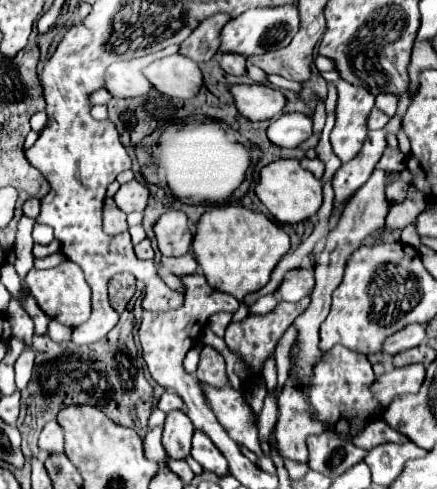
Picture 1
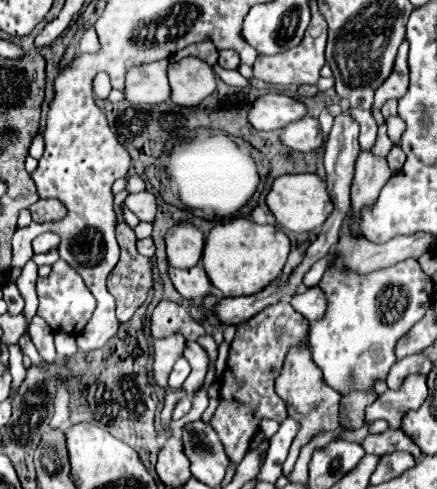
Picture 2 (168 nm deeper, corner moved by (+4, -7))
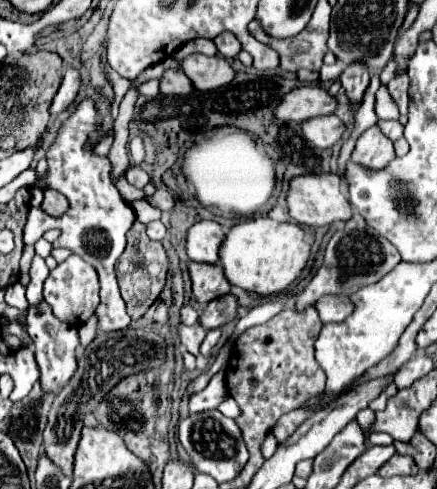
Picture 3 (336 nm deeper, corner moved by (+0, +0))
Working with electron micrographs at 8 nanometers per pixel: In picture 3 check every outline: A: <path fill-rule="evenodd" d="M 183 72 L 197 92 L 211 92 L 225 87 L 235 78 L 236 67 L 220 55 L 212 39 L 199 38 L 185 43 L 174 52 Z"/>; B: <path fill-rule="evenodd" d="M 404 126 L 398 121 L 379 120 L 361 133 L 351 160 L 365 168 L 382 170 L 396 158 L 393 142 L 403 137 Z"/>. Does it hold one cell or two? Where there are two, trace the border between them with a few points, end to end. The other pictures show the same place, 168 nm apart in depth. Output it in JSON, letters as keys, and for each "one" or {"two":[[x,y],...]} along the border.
{"A":{"two":[[218,54],[192,53],[181,62]]},"B":{"two":[[377,123],[380,131],[392,142]]}}

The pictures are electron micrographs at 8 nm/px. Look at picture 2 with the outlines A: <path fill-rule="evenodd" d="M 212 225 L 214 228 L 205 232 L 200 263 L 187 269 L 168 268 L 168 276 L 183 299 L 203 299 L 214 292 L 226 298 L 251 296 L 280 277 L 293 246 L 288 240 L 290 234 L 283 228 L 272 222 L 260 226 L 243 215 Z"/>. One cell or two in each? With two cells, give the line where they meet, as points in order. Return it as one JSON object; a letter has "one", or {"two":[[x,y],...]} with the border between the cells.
{"A":{"two":[[200,261],[207,276],[214,291]]}}

